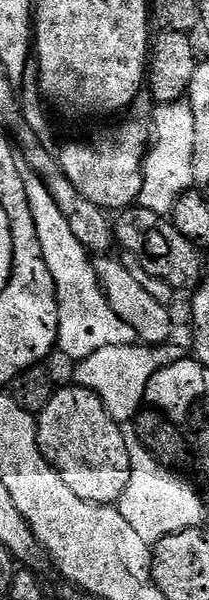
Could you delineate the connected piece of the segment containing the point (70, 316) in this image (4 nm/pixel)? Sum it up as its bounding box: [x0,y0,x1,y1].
[24,172,133,362]

